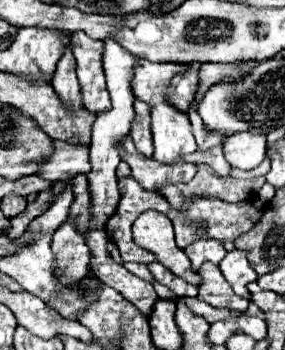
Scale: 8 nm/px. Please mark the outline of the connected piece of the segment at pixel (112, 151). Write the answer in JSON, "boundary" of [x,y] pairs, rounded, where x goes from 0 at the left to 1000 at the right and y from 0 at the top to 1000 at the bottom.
{"boundary":[[[393,109],[365,114],[372,143],[365,143],[365,211],[372,211],[372,240],[379,263],[393,280],[393,314],[386,320],[351,320],[337,331],[330,366],[323,366],[323,411],[316,411],[316,463],[323,486],[309,497],[309,526],[316,526],[316,560],[323,560],[323,589],[316,589],[316,651],[365,657],[379,623],[407,606],[407,589],[421,577],[421,549],[414,549],[414,514],[407,514],[407,474],[421,469],[421,440],[414,440],[414,400],[428,400],[463,360],[470,343],[470,269],[456,251],[463,229],[463,194],[470,194],[470,160],[435,143],[414,120]]]}

